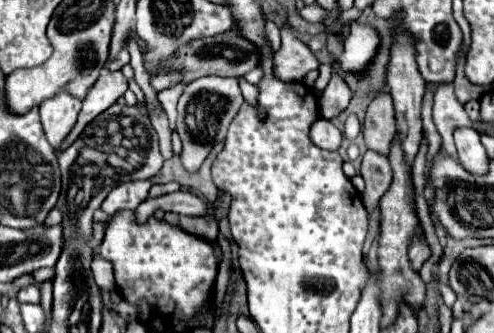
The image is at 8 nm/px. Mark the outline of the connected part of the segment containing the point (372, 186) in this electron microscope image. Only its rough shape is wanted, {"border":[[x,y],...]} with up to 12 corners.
{"border":[[367,150],[361,162],[365,208],[373,212],[393,182],[385,156]]}

